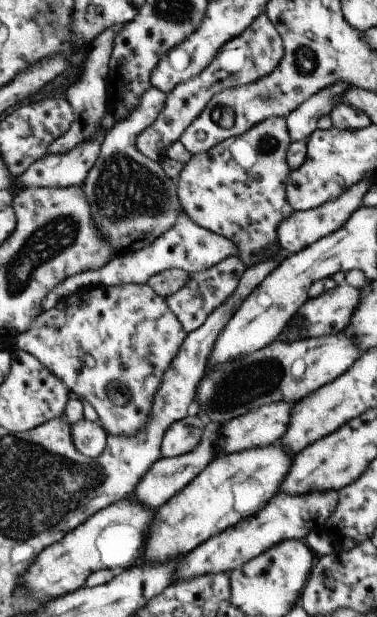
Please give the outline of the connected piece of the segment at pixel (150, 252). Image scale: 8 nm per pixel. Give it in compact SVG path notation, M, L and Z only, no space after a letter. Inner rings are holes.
M182 212L176 218L173 226L160 237L157 237L150 245L138 251L123 252L109 259L104 265L96 269L78 272L58 282L43 297L43 300L40 302L40 310L46 311L53 308L53 305L59 302L61 298L70 296L79 289L124 285L125 283L143 284L153 274L169 270L170 268L181 268L181 270L185 270L188 274L198 273L221 262L221 259L235 257L237 254L237 247L228 238L197 226Z

